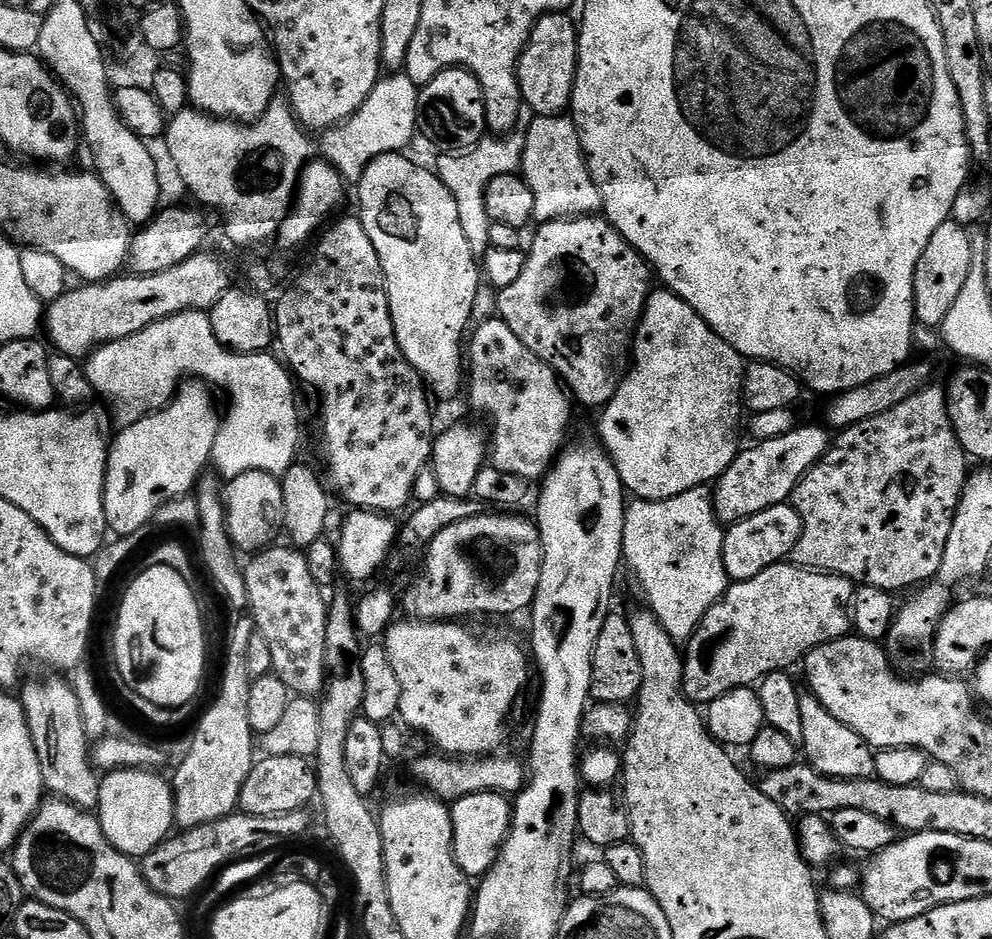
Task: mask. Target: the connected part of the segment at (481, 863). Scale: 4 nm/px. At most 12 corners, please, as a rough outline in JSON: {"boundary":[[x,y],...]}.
{"boundary":[[498,792],[451,801],[452,857],[483,878],[512,825]]}

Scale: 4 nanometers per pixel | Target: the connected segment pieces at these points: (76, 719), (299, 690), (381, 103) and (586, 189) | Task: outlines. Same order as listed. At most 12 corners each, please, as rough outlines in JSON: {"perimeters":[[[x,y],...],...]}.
{"perimeters":[[[71,683],[18,699],[53,797],[85,810],[101,777]],[[295,547],[242,571],[247,611],[289,693],[324,690],[325,589]],[[377,79],[321,157],[348,182],[416,131],[418,85]],[[536,116],[518,156],[532,220],[599,213],[575,123]]]}

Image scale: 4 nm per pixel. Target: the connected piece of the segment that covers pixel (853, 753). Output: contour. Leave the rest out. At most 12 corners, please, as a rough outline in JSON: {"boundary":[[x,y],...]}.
{"boundary":[[811,694],[802,756],[820,776],[862,780],[873,749]]}

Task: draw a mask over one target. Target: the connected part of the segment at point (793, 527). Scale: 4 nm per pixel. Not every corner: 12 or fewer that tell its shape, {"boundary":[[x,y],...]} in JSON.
{"boundary":[[789,503],[729,525],[723,568],[749,581],[785,561],[801,536]]}

